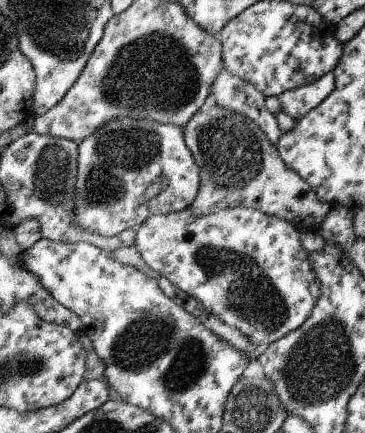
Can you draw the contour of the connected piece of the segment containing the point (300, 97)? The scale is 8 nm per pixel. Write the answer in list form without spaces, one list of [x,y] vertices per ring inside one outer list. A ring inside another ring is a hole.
[[[333,72],[319,78],[317,82],[298,86],[278,96],[282,111],[295,120],[301,120],[310,110],[317,108],[334,92],[337,79]]]

